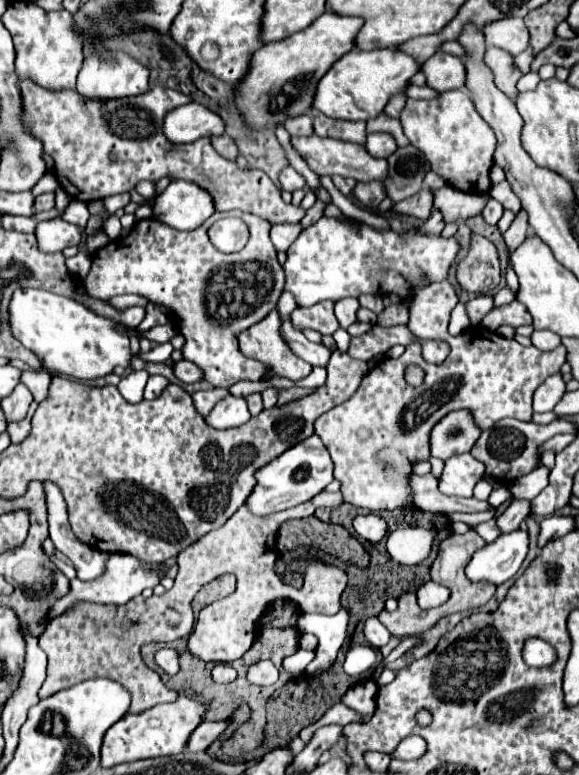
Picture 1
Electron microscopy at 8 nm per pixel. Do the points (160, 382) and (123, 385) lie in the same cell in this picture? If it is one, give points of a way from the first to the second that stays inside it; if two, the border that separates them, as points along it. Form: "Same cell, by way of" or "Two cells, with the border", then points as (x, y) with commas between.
Two cells, with the border (143, 399), (143, 393), (146, 388), (149, 376)

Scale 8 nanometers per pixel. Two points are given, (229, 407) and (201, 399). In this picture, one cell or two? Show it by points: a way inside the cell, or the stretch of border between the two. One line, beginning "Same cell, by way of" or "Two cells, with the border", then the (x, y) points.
Two cells, with the border (205, 417), (220, 400), (231, 395)

